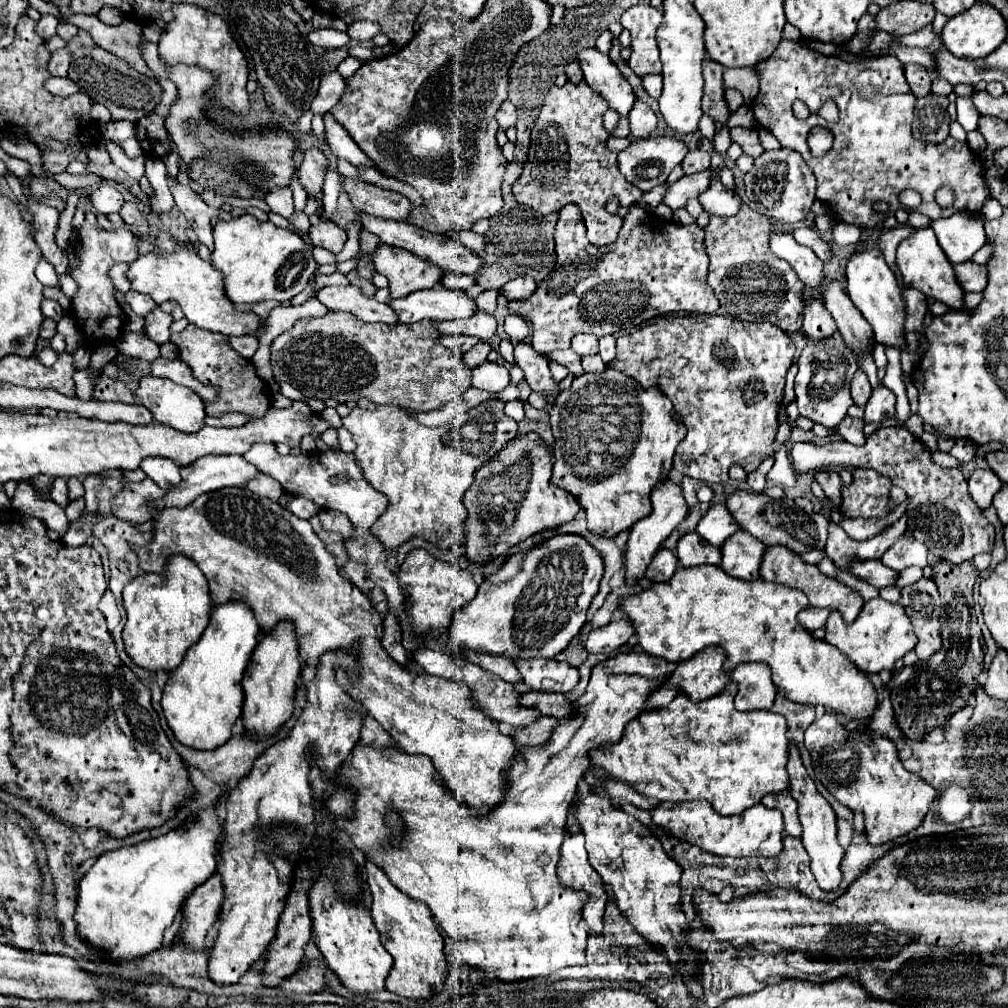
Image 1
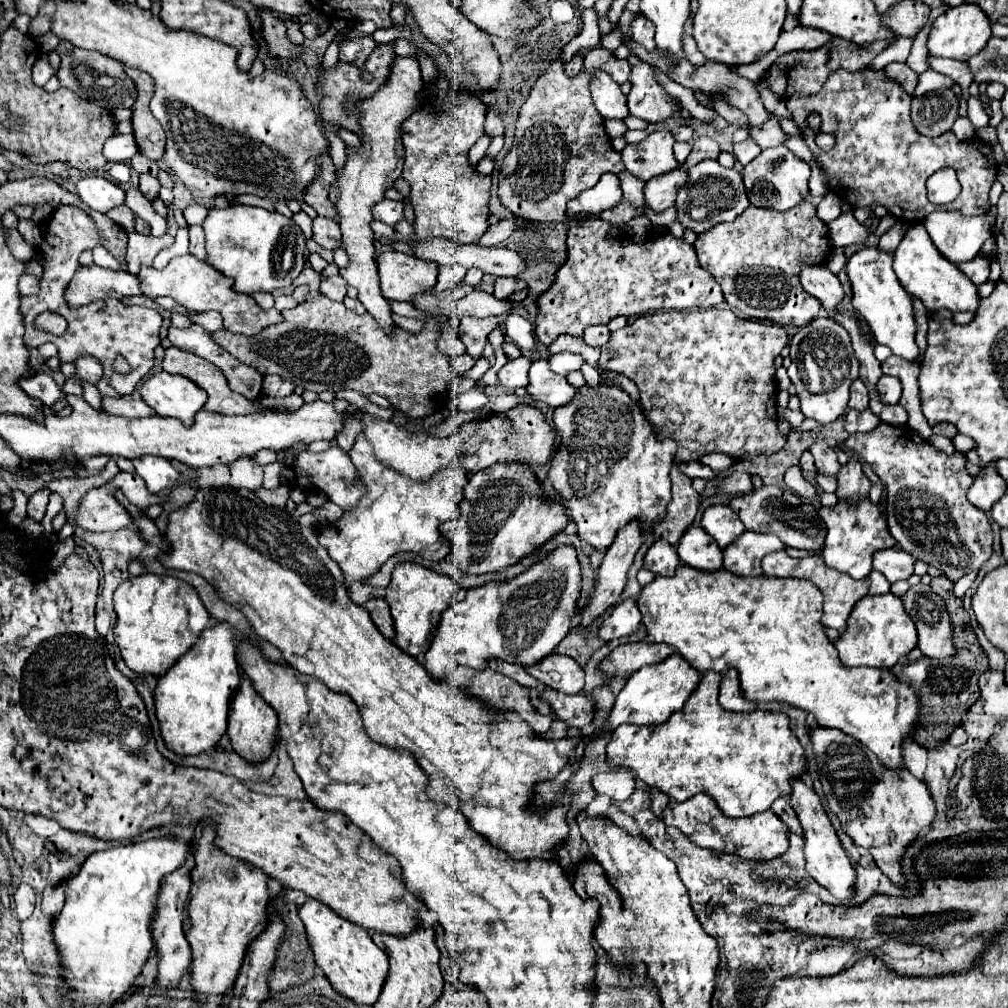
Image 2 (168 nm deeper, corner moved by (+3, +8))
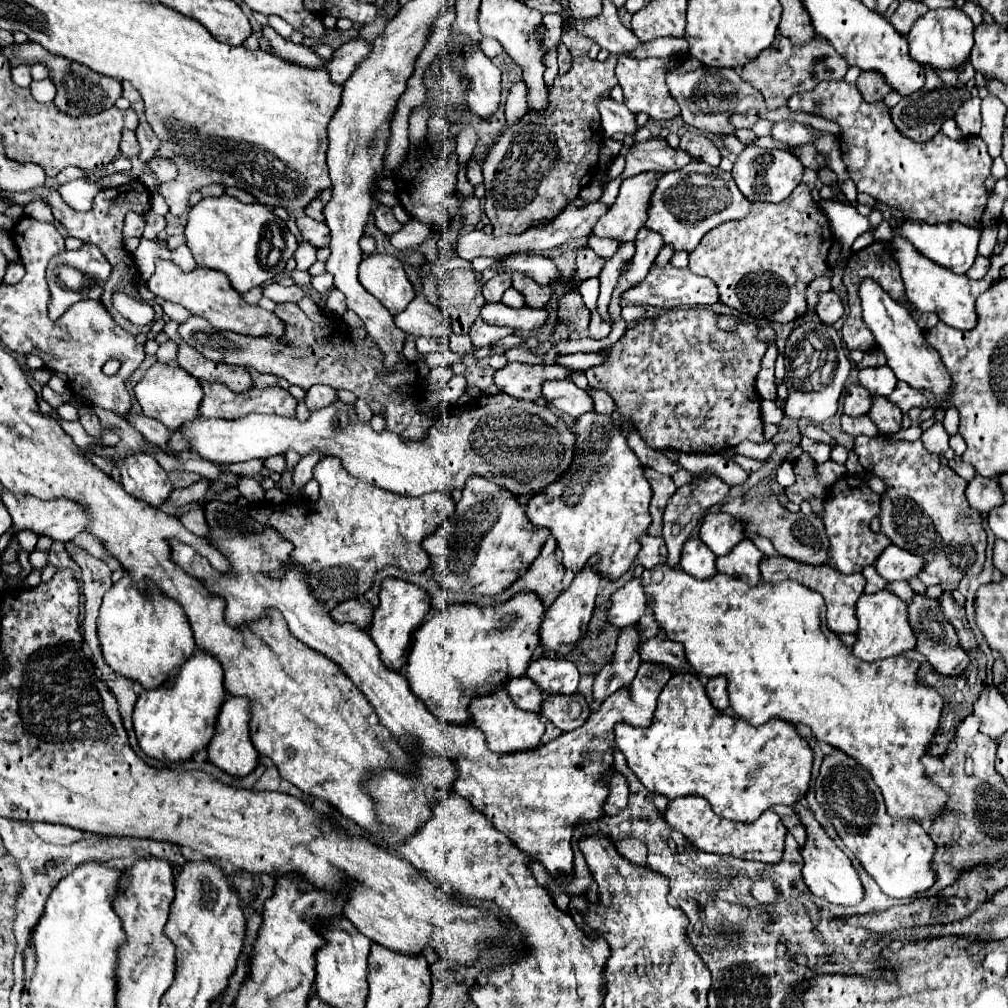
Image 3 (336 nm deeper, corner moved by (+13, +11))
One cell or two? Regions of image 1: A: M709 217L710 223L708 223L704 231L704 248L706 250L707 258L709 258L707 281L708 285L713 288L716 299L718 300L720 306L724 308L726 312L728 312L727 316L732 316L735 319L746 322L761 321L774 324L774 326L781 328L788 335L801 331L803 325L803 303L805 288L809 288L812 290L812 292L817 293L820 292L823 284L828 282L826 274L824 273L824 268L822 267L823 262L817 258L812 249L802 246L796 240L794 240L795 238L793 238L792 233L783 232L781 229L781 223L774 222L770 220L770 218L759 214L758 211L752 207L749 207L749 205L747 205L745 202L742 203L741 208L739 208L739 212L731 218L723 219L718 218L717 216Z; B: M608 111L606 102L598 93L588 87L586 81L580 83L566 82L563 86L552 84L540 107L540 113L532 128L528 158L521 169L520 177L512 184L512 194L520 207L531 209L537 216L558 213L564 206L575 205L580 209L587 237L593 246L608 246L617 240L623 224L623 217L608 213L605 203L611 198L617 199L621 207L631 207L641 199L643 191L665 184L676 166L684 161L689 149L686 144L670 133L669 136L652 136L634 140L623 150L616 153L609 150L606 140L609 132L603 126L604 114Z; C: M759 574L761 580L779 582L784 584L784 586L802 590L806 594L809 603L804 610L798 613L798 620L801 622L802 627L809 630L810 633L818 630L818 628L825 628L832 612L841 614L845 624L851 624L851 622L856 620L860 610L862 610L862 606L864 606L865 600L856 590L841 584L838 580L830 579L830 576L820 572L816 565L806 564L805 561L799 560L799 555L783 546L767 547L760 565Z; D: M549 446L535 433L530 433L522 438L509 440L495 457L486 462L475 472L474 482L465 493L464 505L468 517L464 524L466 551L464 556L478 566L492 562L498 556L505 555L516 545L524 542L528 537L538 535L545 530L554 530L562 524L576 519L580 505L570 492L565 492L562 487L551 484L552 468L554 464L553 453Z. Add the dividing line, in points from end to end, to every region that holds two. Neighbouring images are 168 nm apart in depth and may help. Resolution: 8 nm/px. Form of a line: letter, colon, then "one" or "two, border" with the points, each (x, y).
A: two, border (782, 232), (774, 232), (769, 237), (769, 249), (793, 269), (805, 287)
B: two, border (618, 153), (616, 159), (619, 172), (642, 191)
C: one
D: one

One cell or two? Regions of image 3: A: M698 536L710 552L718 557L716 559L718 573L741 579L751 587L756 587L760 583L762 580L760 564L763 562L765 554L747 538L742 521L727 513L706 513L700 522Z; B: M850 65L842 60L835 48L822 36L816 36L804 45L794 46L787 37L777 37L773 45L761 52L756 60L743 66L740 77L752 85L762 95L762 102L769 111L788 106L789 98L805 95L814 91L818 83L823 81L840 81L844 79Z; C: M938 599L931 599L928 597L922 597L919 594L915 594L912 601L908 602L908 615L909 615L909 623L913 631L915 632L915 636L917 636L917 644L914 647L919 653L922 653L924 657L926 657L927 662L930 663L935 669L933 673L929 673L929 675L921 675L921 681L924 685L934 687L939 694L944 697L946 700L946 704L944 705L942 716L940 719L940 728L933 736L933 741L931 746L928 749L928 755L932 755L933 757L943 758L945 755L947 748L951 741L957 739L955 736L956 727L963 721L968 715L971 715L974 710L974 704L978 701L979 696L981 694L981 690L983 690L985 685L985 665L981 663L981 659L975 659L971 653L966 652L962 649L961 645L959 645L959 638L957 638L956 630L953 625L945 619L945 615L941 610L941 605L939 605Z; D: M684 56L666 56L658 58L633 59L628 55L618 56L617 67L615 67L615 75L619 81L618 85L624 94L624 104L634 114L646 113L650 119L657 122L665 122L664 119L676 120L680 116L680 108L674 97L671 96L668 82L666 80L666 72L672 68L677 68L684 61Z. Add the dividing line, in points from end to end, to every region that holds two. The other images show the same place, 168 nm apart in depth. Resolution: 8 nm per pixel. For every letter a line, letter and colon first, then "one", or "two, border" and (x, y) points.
A: two, border (746, 538), (738, 543), (730, 552), (718, 558)
B: one
C: two, border (971, 655), (969, 664), (959, 675), (945, 675), (934, 672)
D: one

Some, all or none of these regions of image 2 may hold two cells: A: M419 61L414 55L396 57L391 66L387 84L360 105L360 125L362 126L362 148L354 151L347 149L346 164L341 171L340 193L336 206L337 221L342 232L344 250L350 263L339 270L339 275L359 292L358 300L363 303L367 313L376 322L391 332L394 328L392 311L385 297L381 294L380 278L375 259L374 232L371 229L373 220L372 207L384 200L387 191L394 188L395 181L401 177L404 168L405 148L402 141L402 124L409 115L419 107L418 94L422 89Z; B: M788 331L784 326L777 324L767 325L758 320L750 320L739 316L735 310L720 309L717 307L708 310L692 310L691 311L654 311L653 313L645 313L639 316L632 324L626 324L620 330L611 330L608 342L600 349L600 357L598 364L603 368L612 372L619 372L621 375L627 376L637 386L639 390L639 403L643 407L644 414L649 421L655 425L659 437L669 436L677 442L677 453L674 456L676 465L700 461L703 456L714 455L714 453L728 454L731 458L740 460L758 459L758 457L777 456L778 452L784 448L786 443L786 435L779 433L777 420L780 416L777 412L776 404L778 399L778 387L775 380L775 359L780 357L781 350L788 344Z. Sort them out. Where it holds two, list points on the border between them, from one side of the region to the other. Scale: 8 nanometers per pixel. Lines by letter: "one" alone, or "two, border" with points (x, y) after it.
A: one
B: one

